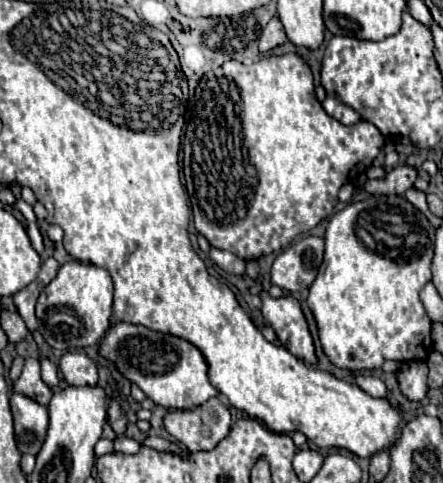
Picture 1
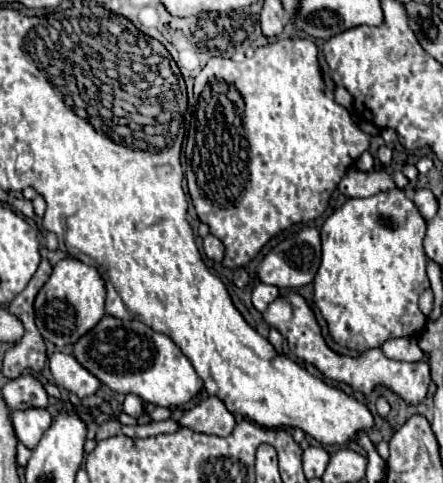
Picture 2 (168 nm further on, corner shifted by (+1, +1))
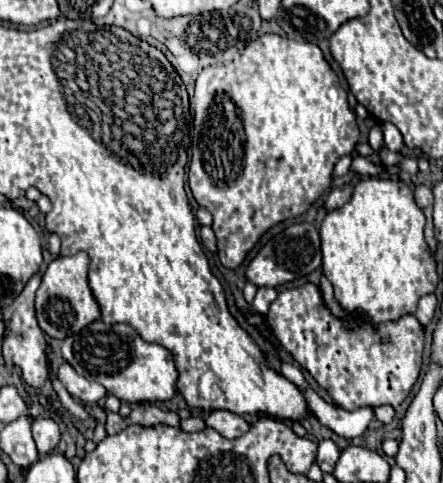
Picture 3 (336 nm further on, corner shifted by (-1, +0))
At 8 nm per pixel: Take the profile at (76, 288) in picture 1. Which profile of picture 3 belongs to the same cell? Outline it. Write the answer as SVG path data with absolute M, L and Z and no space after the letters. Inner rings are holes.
M77 252L73 256L59 256L47 266L35 296L35 312L41 330L49 338L63 340L99 318L99 304L95 302L91 288L87 284L87 270L89 256L85 252Z

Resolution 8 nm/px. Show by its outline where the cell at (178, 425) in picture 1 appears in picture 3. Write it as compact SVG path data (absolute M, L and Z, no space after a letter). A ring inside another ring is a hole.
M225 410L211 412L205 422L207 422L207 426L215 428L219 434L223 434L229 440L243 436L251 428L249 422L245 422L241 416L237 416L233 412L225 412Z

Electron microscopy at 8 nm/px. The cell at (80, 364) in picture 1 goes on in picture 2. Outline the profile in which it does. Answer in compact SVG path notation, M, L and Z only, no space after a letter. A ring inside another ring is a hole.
M53 353L49 367L57 385L63 385L67 391L77 393L79 397L93 395L99 389L99 379L89 373L73 355Z

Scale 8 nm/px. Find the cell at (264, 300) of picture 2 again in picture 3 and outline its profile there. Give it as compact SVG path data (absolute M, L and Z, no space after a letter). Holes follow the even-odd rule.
M259 288L257 290L257 294L255 294L255 300L253 300L253 310L255 312L259 312L259 314L267 314L267 310L269 310L269 306L271 306L271 302L277 298L277 292L275 292L275 288Z

